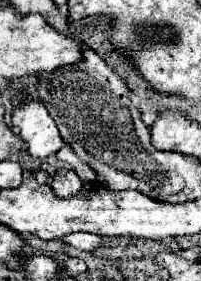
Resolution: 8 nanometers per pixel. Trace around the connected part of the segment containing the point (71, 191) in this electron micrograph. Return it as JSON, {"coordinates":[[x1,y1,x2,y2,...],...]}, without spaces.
{"coordinates":[[61,168,61,170,57,170,57,174,55,174,55,178,53,178,53,184,51,184,51,188,55,190,55,194,61,196,61,198,75,196,75,194,81,190,81,186,83,186,81,178,79,178,77,172,71,170,71,168]]}

